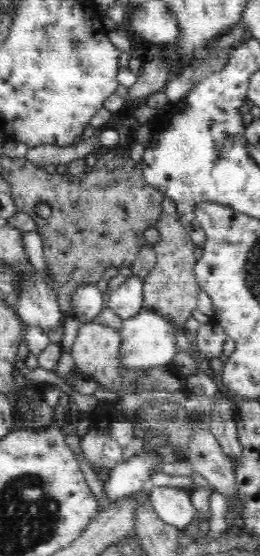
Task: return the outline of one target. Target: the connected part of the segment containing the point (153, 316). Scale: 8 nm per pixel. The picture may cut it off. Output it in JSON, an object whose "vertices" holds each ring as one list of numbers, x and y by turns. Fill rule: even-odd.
{"vertices":[[143,308,141,313,133,318,122,321,120,329,121,343,118,365,124,373,129,371,145,370,159,365,166,366,173,361,175,354,179,351,175,346,175,332,173,326,165,316,159,312]]}

